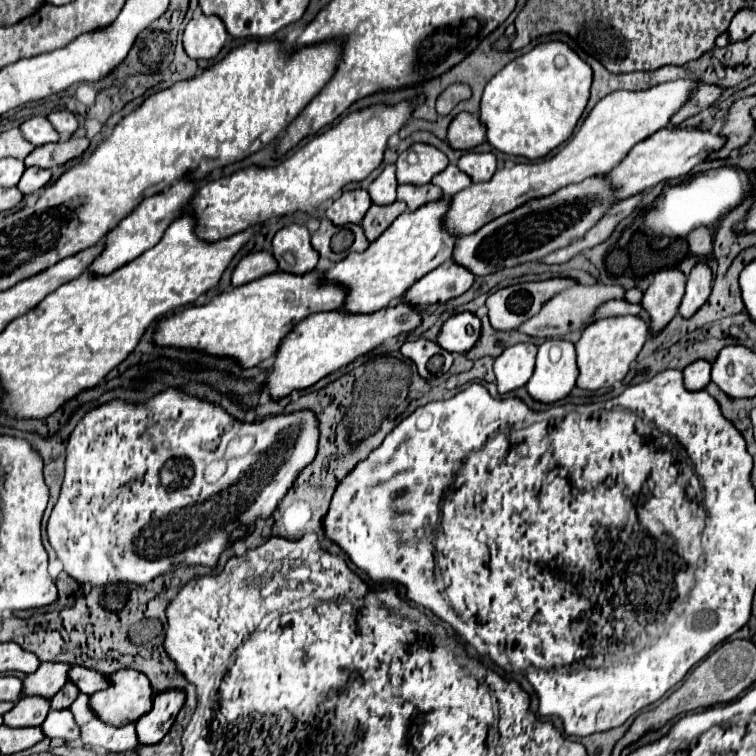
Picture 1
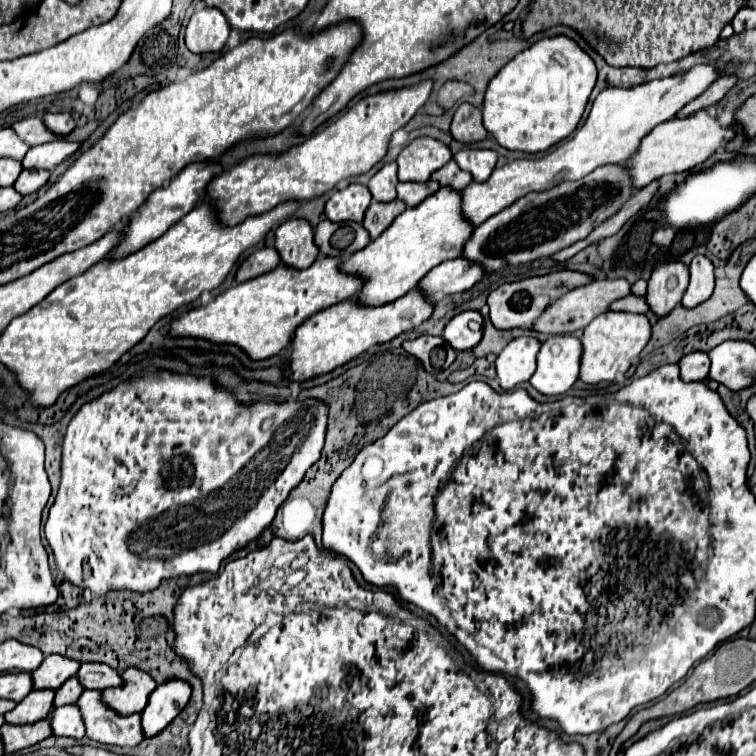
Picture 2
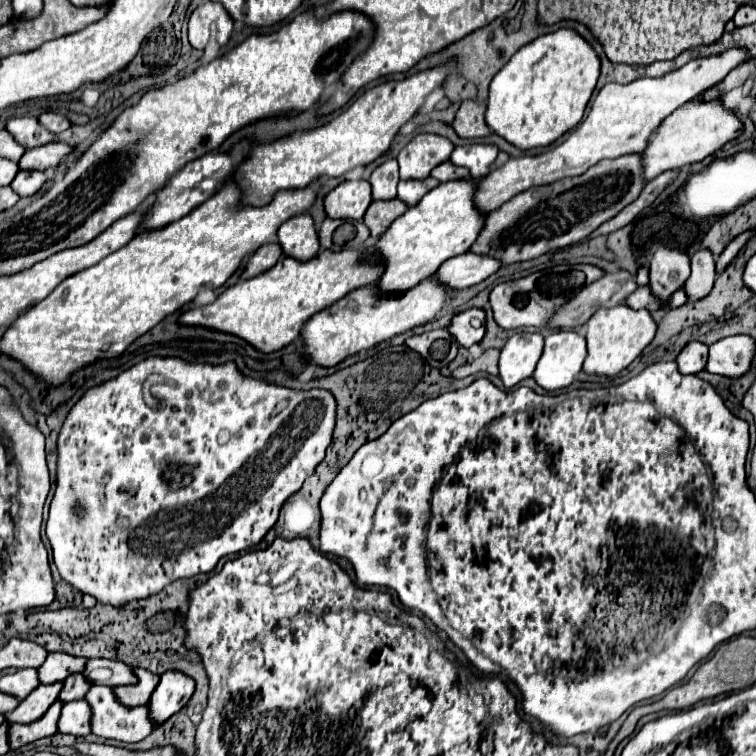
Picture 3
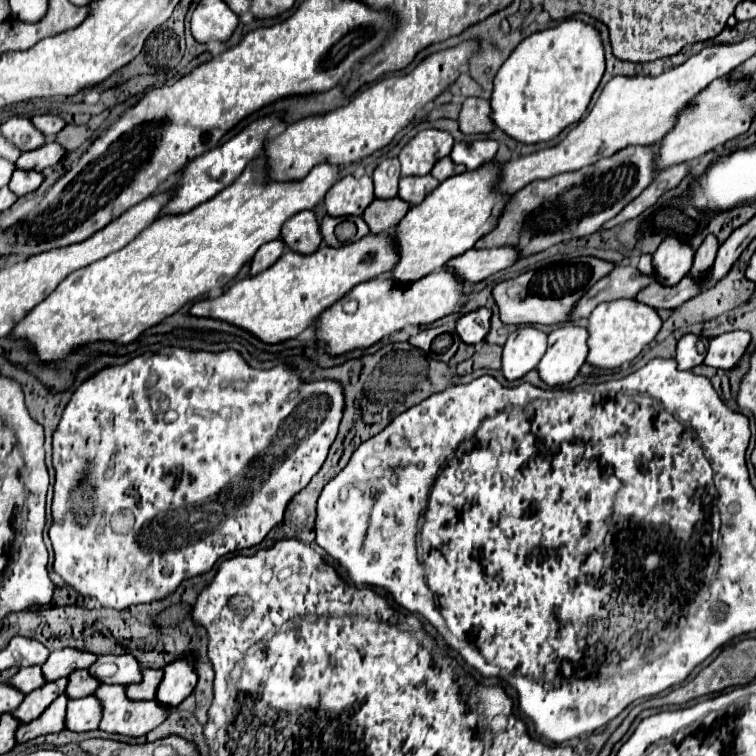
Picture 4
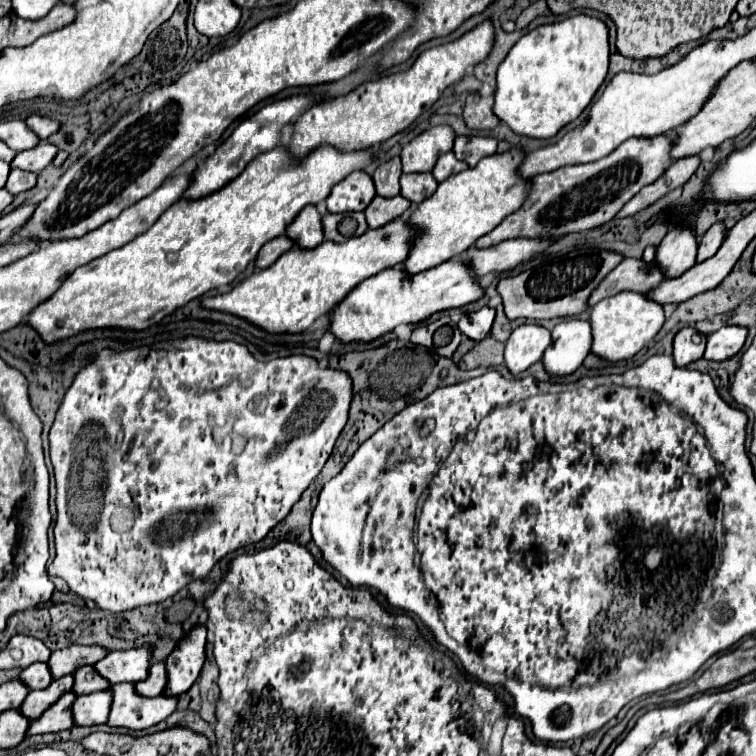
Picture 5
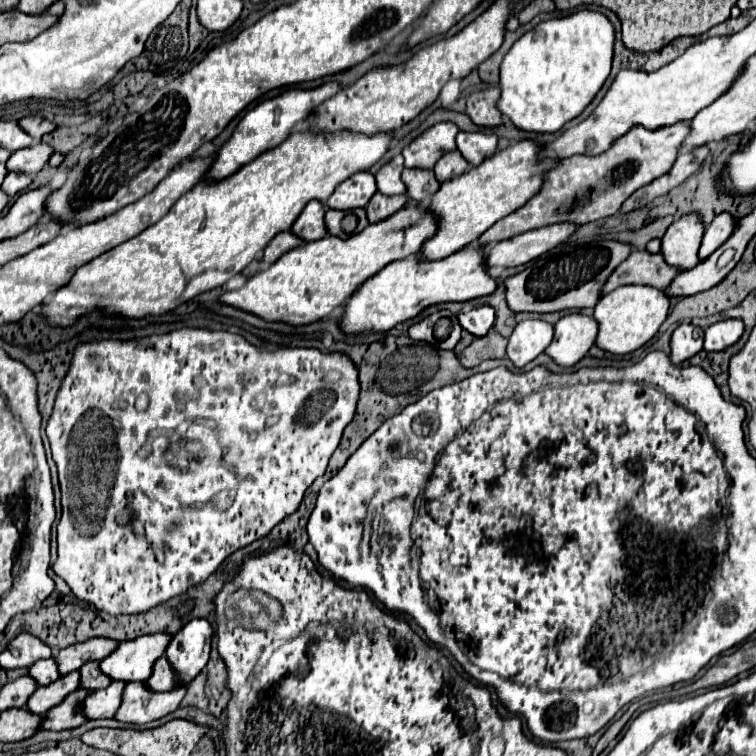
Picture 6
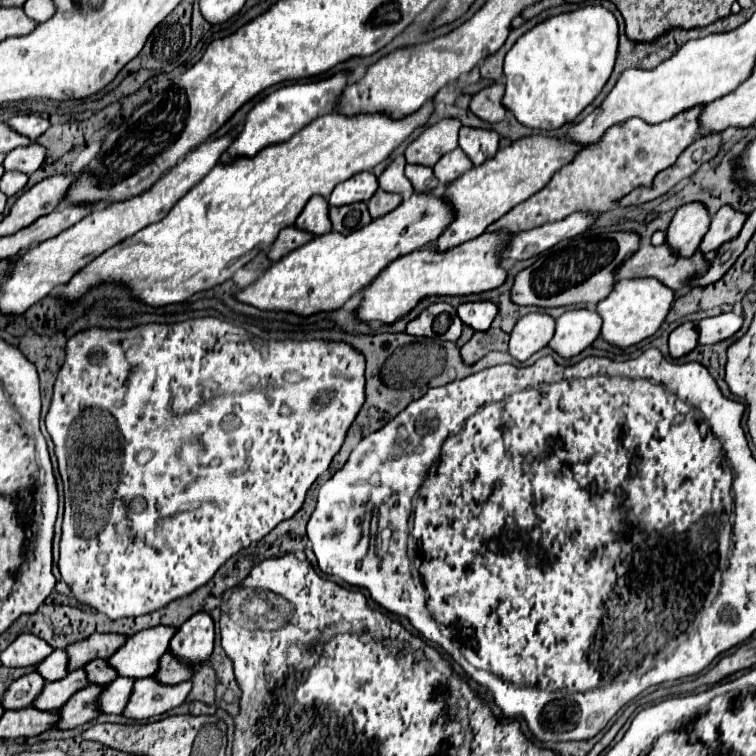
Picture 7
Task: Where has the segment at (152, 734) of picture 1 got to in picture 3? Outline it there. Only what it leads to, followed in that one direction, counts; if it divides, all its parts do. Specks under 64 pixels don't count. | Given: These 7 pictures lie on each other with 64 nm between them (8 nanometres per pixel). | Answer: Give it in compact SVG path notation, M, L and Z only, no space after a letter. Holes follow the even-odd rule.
M180 670L164 672L148 704L152 708L152 720L156 720L156 724L162 724L172 714L176 714L190 700L194 686L196 682Z

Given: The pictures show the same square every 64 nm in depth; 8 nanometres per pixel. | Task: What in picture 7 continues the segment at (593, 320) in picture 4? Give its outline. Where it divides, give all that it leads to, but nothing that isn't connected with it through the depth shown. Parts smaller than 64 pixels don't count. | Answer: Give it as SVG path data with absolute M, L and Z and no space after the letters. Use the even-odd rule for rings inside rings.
M630 278L620 280L614 290L596 306L596 312L602 316L602 338L614 346L628 348L640 340L652 336L664 322L670 306L674 302L674 292L658 278Z

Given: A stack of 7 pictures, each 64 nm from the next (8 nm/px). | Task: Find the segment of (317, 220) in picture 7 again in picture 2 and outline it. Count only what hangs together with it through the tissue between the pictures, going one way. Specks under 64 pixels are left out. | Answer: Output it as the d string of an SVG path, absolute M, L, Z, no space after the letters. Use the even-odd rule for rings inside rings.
M290 218L276 230L276 250L284 264L308 268L320 254L314 244L314 230L304 218Z

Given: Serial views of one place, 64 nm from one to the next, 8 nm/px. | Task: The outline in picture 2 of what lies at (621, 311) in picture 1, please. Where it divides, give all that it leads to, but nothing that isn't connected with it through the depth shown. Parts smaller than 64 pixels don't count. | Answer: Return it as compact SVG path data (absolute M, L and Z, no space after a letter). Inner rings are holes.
M630 294L626 298L620 298L616 300L616 304L612 304L612 310L628 310L628 312L640 312L640 314L646 314L650 310L648 302L644 296L636 296L636 294Z

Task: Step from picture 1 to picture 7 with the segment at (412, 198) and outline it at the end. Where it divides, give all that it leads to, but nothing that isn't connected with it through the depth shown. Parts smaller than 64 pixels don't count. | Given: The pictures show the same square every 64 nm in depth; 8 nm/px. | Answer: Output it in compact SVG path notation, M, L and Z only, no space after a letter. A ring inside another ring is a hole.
M408 164L408 166L406 166L406 176L408 176L408 180L412 180L414 190L432 192L432 190L438 188L438 180L436 180L432 168L428 168L428 166Z

